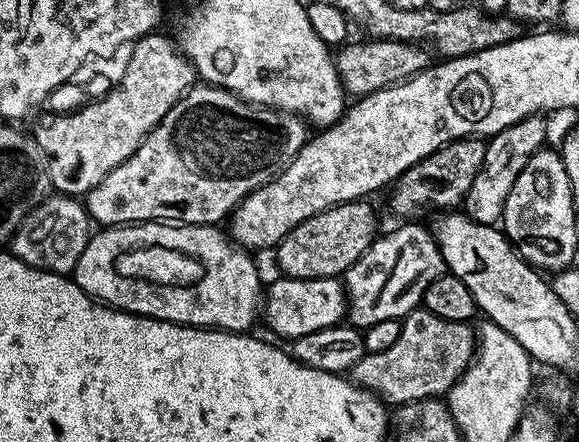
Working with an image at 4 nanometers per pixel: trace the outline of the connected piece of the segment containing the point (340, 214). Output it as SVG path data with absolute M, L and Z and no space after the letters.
M370 201L342 202L322 210L317 216L309 216L297 228L293 228L281 239L278 246L274 247L273 255L279 261L279 266L288 278L333 278L347 273L347 269L371 247L377 237L375 230L375 210L370 206Z

